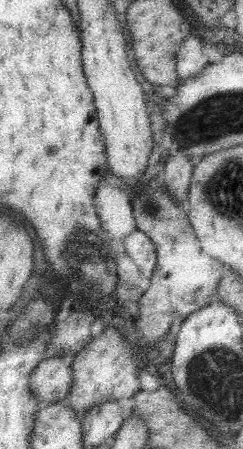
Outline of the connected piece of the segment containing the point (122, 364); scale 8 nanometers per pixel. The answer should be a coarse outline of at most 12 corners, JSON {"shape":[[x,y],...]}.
{"shape":[[117,323],[72,358],[69,407],[131,408],[142,358]]}

